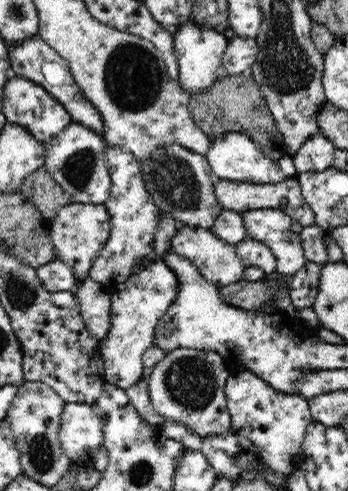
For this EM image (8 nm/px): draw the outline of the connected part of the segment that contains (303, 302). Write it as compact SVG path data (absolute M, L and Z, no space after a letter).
M307 261L301 270L289 277L290 297L297 311L313 307L319 294L318 282L324 265Z

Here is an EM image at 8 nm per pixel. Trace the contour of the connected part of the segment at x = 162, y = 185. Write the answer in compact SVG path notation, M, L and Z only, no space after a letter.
M172 143L158 147L149 158L140 160L140 168L151 199L160 212L172 215L182 226L212 230L214 219L223 208L216 200L214 174L205 155L190 151L180 143Z

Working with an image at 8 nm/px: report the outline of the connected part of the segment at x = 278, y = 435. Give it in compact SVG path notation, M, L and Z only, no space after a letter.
M250 371L232 372L227 379L226 403L232 419L232 432L243 434L262 447L263 460L276 472L289 475L294 470L294 456L304 442L306 429L312 422L308 401L297 393L276 392L268 382Z

